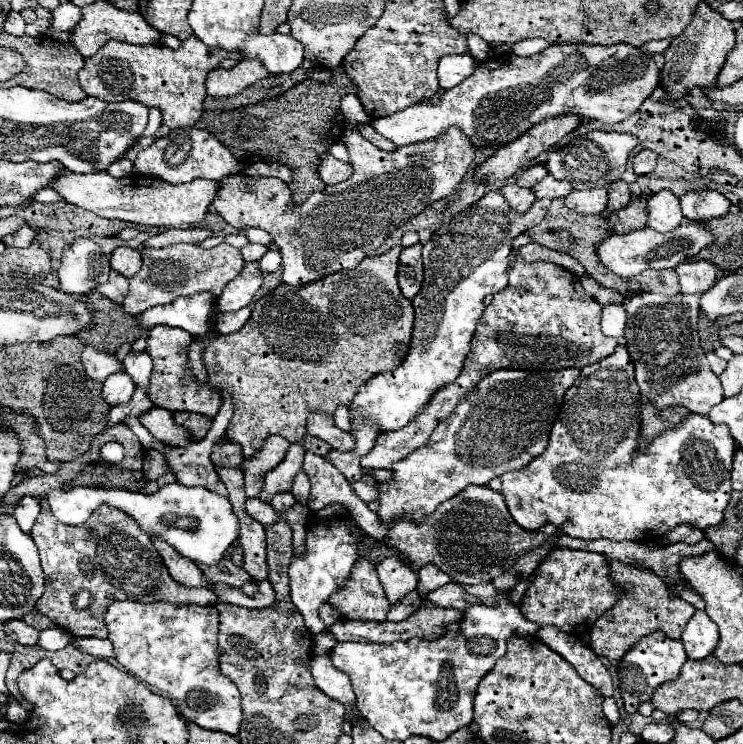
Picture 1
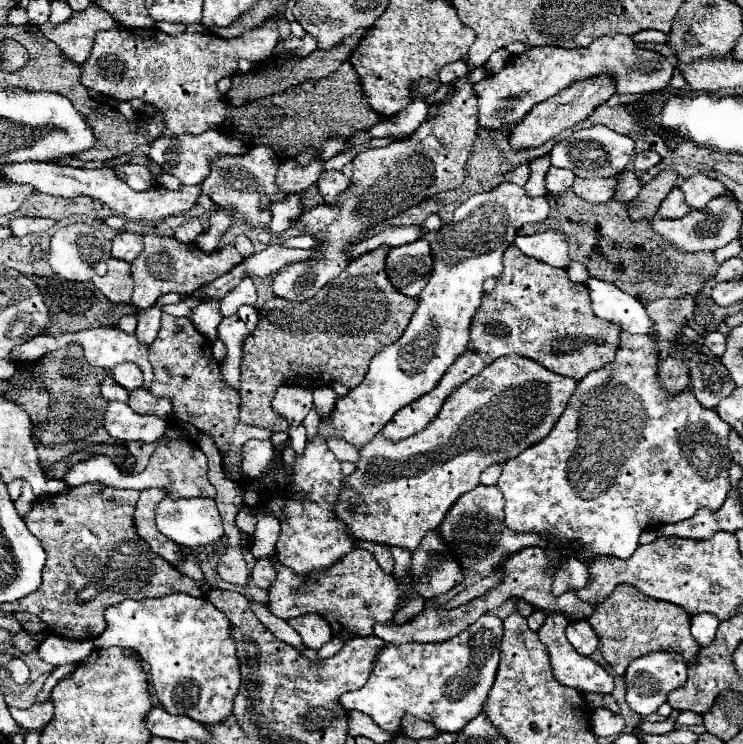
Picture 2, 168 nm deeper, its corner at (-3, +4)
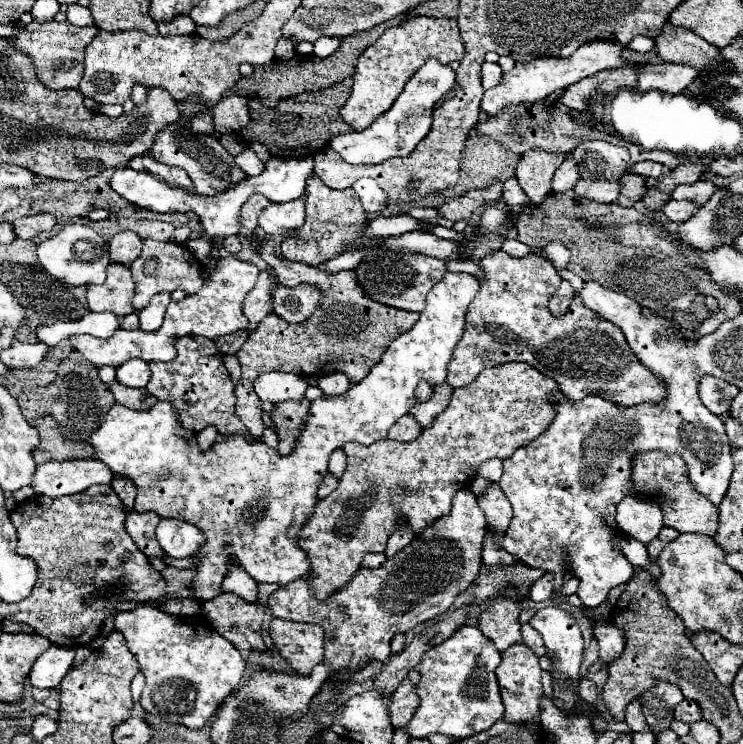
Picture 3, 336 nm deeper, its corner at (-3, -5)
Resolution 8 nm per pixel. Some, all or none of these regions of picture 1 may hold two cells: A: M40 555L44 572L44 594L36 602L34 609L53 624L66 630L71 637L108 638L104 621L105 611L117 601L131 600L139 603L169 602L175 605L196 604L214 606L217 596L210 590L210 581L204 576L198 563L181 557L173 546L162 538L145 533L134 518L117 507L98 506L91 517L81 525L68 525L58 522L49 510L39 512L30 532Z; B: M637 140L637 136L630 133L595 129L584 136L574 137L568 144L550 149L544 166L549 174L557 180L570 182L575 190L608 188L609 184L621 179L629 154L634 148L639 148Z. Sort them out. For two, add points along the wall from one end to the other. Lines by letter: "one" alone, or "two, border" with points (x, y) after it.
A: two, border (150, 535), (152, 545), (174, 581), (190, 588), (209, 587)
B: one

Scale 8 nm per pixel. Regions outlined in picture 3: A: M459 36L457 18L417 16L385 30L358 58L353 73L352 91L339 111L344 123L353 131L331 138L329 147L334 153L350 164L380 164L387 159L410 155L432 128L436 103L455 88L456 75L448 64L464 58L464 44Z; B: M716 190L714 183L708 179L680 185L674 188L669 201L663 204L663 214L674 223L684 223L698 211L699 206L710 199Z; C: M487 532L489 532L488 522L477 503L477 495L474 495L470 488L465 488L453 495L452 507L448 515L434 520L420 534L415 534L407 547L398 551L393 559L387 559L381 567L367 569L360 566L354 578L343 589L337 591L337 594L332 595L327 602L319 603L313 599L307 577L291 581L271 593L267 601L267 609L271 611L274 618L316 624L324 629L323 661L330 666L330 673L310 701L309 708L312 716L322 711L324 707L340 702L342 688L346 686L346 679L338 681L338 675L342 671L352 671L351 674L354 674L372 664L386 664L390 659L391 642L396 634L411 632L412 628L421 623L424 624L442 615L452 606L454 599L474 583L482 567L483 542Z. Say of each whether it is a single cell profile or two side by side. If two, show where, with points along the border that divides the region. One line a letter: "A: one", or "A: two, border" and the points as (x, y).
A: two, border (447, 65), (433, 56), (428, 58), (406, 81), (393, 103), (370, 126), (353, 131)
B: two, border (669, 199), (693, 200), (699, 205)
C: one

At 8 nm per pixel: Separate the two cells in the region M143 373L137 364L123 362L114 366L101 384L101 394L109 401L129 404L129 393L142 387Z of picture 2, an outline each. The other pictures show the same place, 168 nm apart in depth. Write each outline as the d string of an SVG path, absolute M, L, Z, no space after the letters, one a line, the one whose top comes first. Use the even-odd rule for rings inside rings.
M123 362L119 366L114 366L109 371L109 375L116 381L117 385L125 388L129 393L142 387L143 373L137 364Z
M106 375L101 384L101 394L109 401L120 401L129 404L129 392L117 385L111 375Z

